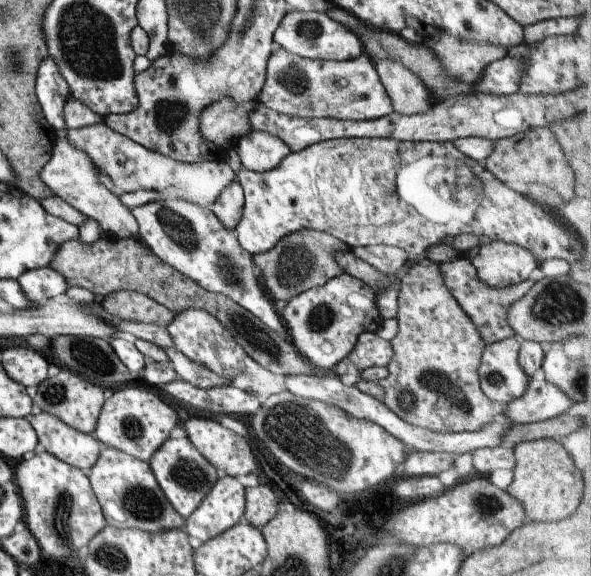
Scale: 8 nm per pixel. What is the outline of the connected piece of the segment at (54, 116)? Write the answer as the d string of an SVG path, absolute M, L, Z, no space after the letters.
M48 55L39 65L35 90L48 124L56 131L66 128L63 109L71 95L70 88L53 58Z

